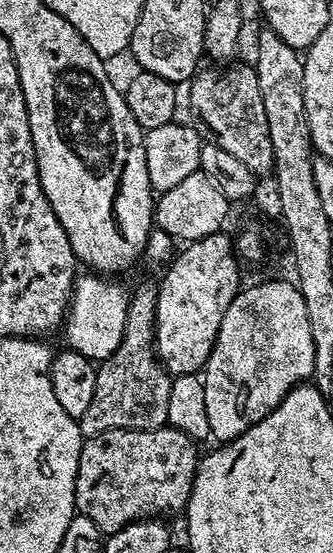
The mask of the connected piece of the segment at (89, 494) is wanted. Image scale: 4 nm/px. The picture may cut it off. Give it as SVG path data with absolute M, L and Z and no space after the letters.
M165 427L162 429L115 429L102 431L102 435L87 438L81 444L76 479L75 512L90 519L100 528L101 533L111 535L120 529L133 525L135 521L160 519L163 513L183 514L192 494L198 464L197 442L182 431Z

